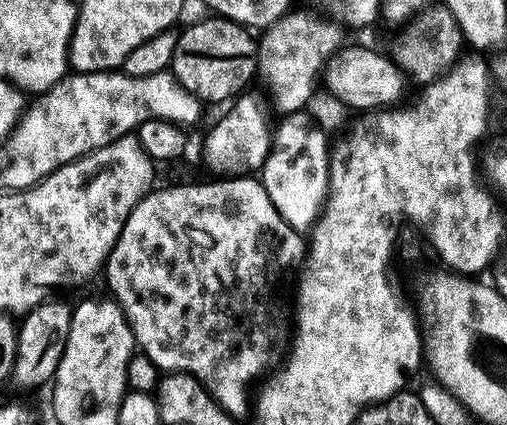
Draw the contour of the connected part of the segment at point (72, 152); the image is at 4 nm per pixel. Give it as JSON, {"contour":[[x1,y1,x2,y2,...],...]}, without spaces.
{"contour":[[120,70,86,72,85,75,88,80,76,80,71,75,72,84,64,84,64,88,53,86,56,96,76,96,76,100,60,100,60,104,72,104,72,112,76,112,76,116,68,112,68,120,64,120,64,132,68,132,68,140,64,140,64,156,72,157,74,162,81,159,83,152,95,153,97,149,115,142,120,136,139,129,140,124,147,120,167,120,171,124,184,126,194,123,200,116,201,101,190,96,171,71,165,70,146,77,130,77]]}

